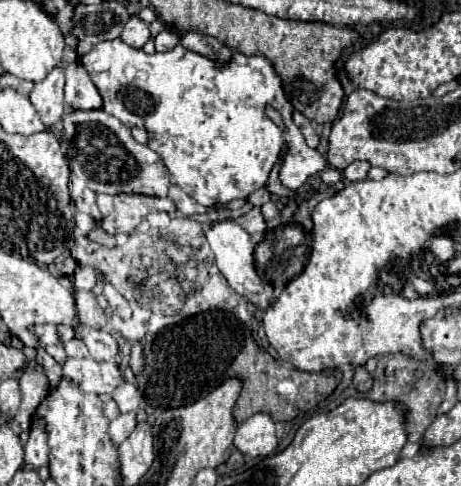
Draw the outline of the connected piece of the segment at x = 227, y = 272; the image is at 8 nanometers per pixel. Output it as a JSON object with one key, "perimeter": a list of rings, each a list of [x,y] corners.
{"perimeter":[[[222,220],[222,222],[216,222],[208,232],[206,232],[206,240],[216,256],[216,264],[220,268],[220,272],[226,276],[228,284],[244,298],[248,298],[256,308],[260,310],[266,310],[272,302],[274,302],[274,288],[270,284],[266,284],[258,274],[256,274],[256,268],[254,268],[254,242],[250,240],[250,234],[238,226],[236,222],[230,222],[230,220]]]}

